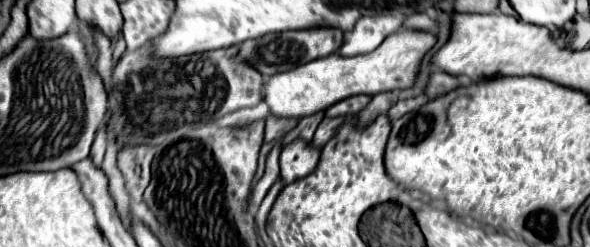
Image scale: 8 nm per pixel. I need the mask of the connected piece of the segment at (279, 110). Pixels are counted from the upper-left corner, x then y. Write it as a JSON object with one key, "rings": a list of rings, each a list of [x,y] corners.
{"rings":[[[400,29],[386,37],[386,41],[366,55],[342,57],[334,53],[332,57],[320,57],[292,71],[278,73],[266,79],[264,101],[276,117],[306,117],[318,111],[326,111],[330,105],[352,97],[352,95],[378,95],[394,89],[408,89],[414,85],[420,71],[422,57],[434,47],[436,35],[430,31]]]}

